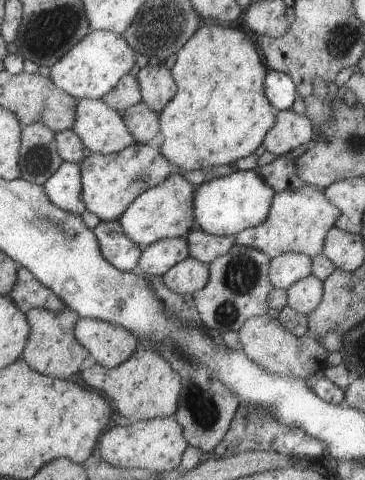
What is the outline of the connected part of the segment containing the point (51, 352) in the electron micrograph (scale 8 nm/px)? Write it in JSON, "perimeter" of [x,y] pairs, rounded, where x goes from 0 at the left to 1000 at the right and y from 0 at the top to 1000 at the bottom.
{"perimeter":[[[184,635],[156,652],[93,642],[74,648],[66,660],[82,694],[55,746],[82,769],[123,783],[186,792],[195,781],[230,767],[236,760],[230,748],[241,742],[241,733],[203,702],[205,669],[216,663],[205,648],[189,644]]]}

